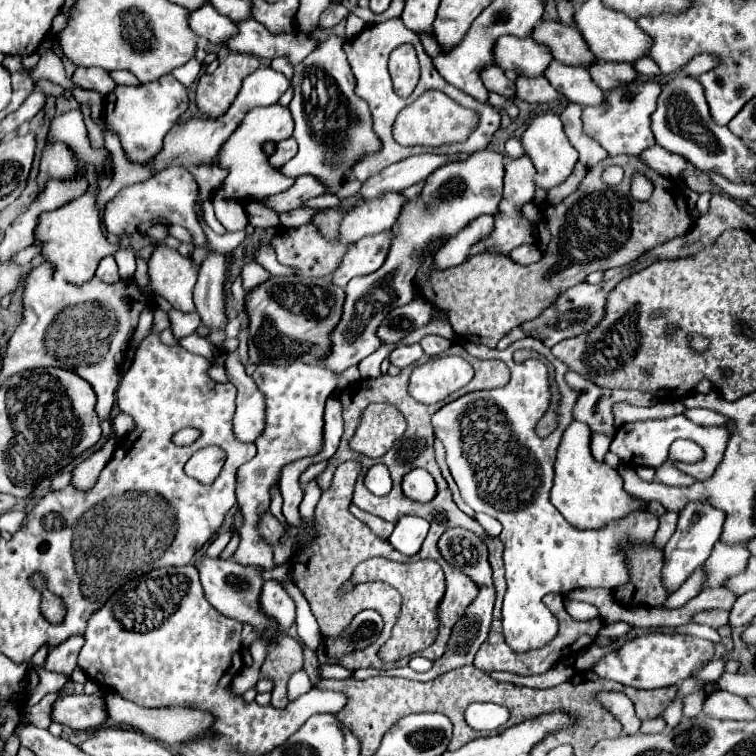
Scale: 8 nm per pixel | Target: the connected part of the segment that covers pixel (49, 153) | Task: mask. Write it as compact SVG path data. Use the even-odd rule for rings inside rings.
M52 143L52 147L46 145L40 161L40 175L38 175L38 191L44 187L44 179L68 179L72 175L76 163L72 163L72 151L64 147L62 143Z

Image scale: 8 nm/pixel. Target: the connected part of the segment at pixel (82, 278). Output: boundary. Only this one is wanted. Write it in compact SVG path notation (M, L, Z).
M92 187L88 195L82 195L82 199L76 199L60 207L58 211L42 215L40 227L36 229L36 243L42 243L42 255L54 265L56 277L70 283L86 283L88 279L92 279L100 259L104 255L113 255L118 250L118 244L108 243L102 231L100 209L96 207L96 191L98 187Z

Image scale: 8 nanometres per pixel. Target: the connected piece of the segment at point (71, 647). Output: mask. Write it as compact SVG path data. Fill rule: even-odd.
M82 635L68 637L64 643L50 649L44 667L48 671L58 671L58 673L64 673L70 677L70 673L76 669L76 661L78 661L78 653L80 653L82 645L84 645Z

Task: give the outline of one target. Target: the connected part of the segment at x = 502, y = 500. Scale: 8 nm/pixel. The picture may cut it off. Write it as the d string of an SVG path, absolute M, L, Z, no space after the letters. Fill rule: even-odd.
M524 337L504 351L476 343L466 343L464 347L478 359L506 361L512 371L510 383L492 391L468 393L444 405L432 415L432 425L436 437L446 447L446 461L462 499L476 513L486 513L504 527L500 533L508 583L502 605L504 637L514 651L530 651L544 647L558 631L558 619L544 606L542 597L546 593L564 593L576 587L618 589L626 585L630 581L626 545L650 543L658 529L658 517L650 511L638 511L600 531L580 531L568 525L560 511L550 503L556 449L564 429L574 421L572 409L578 399L578 393L568 387L564 379L568 367L536 337ZM516 349L536 349L556 369L556 383L562 393L560 423L546 439L540 439L534 427L550 407L548 369L538 359L514 363L512 353Z

